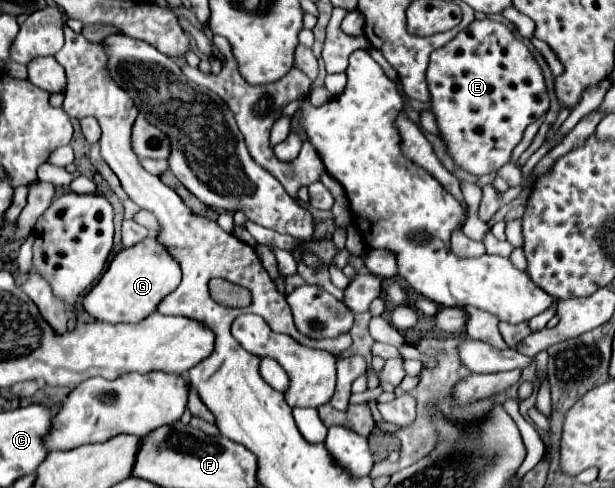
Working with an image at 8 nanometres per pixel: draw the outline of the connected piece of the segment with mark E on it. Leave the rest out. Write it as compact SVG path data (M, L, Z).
M475 19L474 23L462 29L449 43L436 49L430 55L426 79L430 89L434 91L432 109L442 137L448 145L448 153L462 169L474 175L486 175L506 165L514 147L522 141L526 127L544 117L550 109L550 95L546 91L546 81L538 61L504 23L491 19Z

